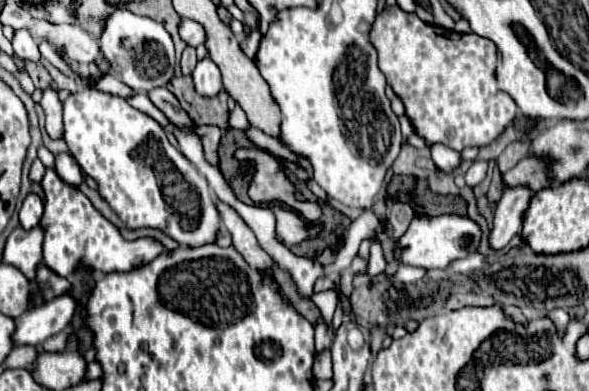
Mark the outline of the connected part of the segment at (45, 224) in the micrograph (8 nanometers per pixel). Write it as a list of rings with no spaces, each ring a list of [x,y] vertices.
[[[45,169],[41,187],[45,193],[45,213],[39,223],[45,231],[43,261],[55,273],[67,277],[77,267],[87,267],[101,273],[131,271],[147,265],[159,253],[163,253],[163,247],[155,239],[145,237],[137,241],[125,241],[119,229],[111,225],[77,187],[65,183],[53,169]]]

